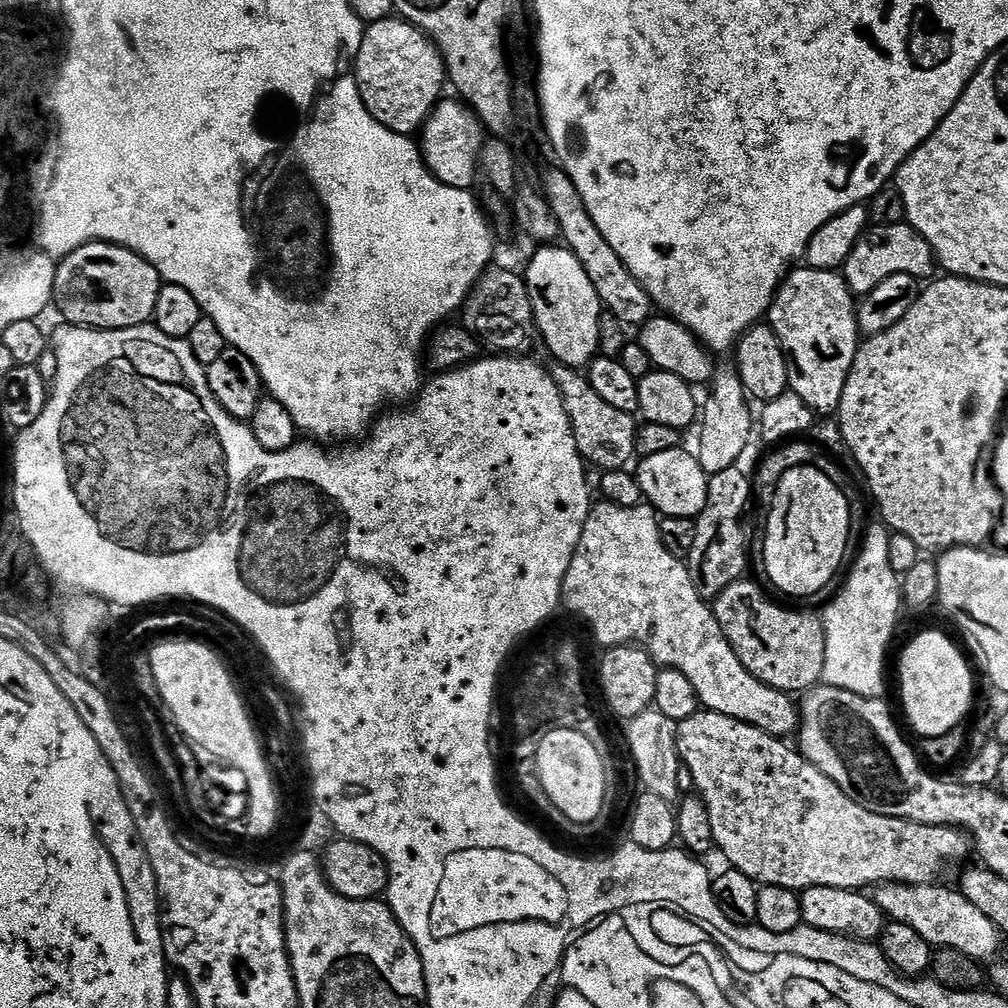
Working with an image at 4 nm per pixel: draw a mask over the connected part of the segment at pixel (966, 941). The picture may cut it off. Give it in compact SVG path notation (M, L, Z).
M936 882L881 884L875 889L874 899L889 921L906 922L906 926L918 930L918 934L922 934L922 938L926 938L926 942L937 949L953 948L972 960L991 961L997 955L995 952L999 950L1002 939L994 922L990 922L990 918L986 918L986 914L982 914L982 910L978 910L978 906L974 906L974 902L970 902L955 887L940 886Z

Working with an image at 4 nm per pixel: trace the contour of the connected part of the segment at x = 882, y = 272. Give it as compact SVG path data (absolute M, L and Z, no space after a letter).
M875 224L869 227L864 237L850 250L850 258L846 258L842 275L853 297L863 298L878 286L878 282L886 282L894 274L910 274L917 278L931 277L932 271L937 271L936 257L932 255L932 247L912 229L912 225L901 224Z

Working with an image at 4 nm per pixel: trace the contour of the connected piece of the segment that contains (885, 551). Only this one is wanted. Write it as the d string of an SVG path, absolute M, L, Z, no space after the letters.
M880 522L870 528L863 533L864 545L852 564L844 589L822 611L826 634L823 683L879 700L885 695L884 655L896 632L896 619L902 613L902 580L890 566L889 529Z

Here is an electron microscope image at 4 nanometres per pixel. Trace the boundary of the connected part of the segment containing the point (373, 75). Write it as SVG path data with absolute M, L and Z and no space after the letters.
M389 18L367 25L362 38L362 46L356 55L354 65L356 85L362 94L362 102L366 110L382 126L386 126L399 136L411 137L419 133L428 120L433 108L440 103L444 84L446 88L446 73L444 70L444 55L436 47L436 43L428 37L427 32L409 24L403 18Z

